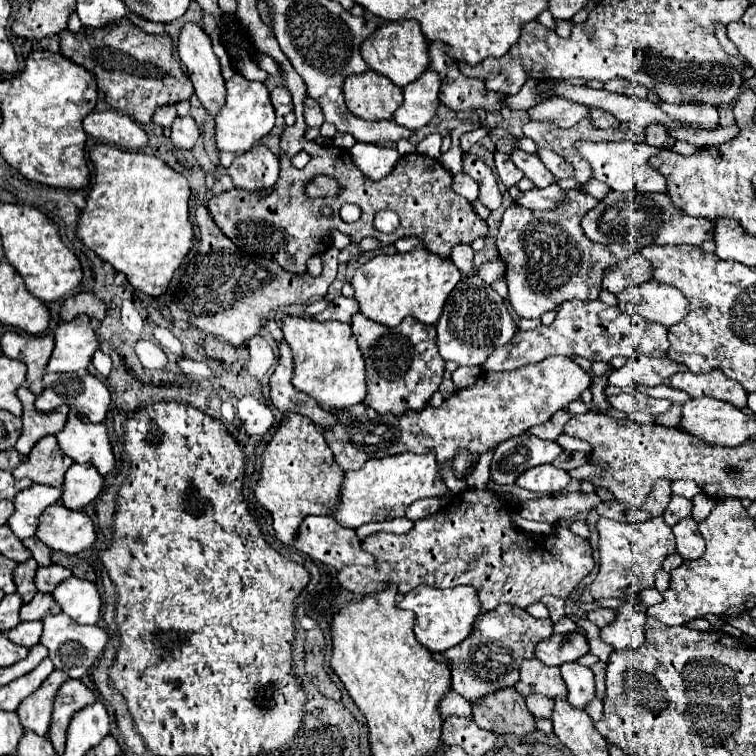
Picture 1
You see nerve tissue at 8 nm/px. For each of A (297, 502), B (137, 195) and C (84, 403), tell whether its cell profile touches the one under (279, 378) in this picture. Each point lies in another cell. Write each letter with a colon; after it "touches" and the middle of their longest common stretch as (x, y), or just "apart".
A: touches (308, 418)
B: apart
C: apart

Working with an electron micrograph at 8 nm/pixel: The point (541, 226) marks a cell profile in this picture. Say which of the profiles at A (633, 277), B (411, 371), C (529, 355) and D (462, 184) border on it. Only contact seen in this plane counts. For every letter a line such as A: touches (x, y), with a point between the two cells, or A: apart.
A: touches (612, 265)
B: apart
C: touches (576, 298)
D: apart

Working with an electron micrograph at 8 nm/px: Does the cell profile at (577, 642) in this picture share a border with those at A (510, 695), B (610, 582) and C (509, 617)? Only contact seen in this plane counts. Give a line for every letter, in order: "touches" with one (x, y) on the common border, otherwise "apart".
A: apart
B: apart
C: touches (539, 642)

